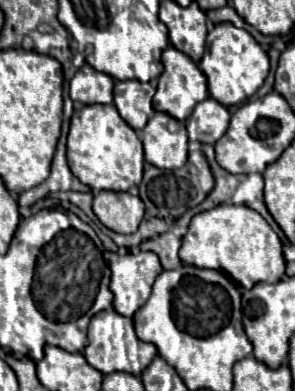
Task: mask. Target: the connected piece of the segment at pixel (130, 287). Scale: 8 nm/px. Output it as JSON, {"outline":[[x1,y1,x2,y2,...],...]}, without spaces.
{"outline":[[139,252,125,254,111,264,111,292,113,306,121,316,133,316,149,298,151,286,161,274,161,264,155,254]]}

